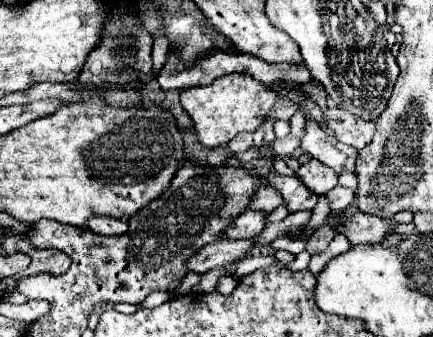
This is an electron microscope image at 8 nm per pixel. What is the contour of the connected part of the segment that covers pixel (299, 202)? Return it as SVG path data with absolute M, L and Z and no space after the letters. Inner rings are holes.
M268 172L266 180L282 194L284 204L288 206L290 212L298 210L312 210L318 202L318 196L312 196L304 184L300 184L298 176L280 176L276 172Z

